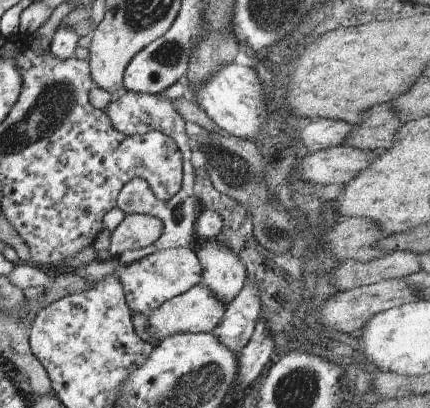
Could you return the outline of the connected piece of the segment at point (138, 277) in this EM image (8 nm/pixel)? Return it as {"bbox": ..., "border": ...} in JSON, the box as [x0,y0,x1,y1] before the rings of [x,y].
{"bbox":[74,247,203,316],"border":[[[178,247],[150,254],[129,266],[123,266],[119,258],[111,258],[107,261],[97,259],[85,268],[74,270],[74,273],[93,283],[107,277],[117,277],[123,287],[130,310],[149,316],[159,306],[198,285],[203,278],[203,266],[201,260],[197,260],[196,252],[189,247]]]}

